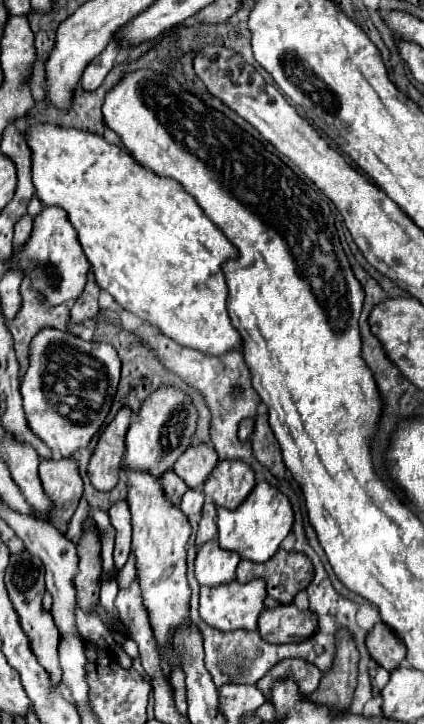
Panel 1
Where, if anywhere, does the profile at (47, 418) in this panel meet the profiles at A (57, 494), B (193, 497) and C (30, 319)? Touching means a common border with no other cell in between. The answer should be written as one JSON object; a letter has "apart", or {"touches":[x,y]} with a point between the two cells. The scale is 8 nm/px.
{"A":{"touches":[65,457]},"B":"apart","C":{"touches":[33,338]}}

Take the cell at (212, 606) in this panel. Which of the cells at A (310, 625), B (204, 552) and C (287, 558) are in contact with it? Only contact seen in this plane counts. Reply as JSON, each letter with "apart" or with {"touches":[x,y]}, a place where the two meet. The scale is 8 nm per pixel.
{"A":{"touches":[258,619]},"B":{"touches":[218,585]},"C":{"touches":[253,580]}}

